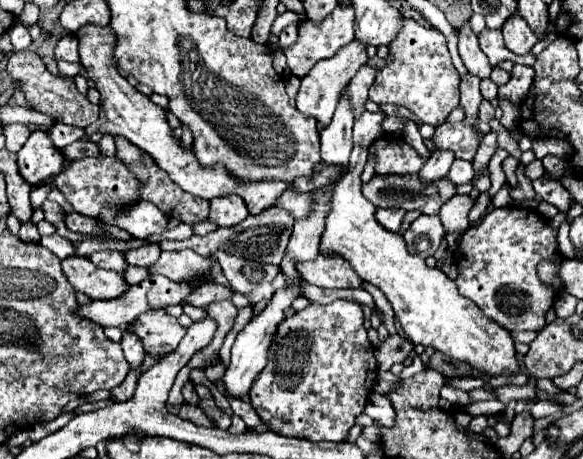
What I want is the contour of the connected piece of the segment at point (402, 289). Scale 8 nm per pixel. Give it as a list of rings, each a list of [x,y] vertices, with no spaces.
[[[365,112],[363,116],[359,116],[359,120],[355,120],[349,170],[341,180],[331,186],[321,186],[313,192],[299,192],[295,188],[287,188],[277,200],[277,206],[285,208],[295,220],[303,220],[311,214],[315,206],[315,194],[327,190],[331,208],[325,216],[325,230],[321,234],[321,254],[327,258],[331,254],[343,256],[365,282],[377,286],[391,302],[403,332],[413,344],[431,346],[437,352],[449,356],[451,360],[469,364],[485,376],[521,372],[513,336],[499,324],[487,320],[487,316],[483,316],[483,312],[479,312],[475,304],[471,304],[465,296],[457,292],[455,282],[447,278],[441,270],[427,268],[425,260],[421,260],[419,256],[411,256],[405,248],[403,236],[385,230],[375,218],[377,208],[369,200],[363,200],[361,172],[367,163],[369,146],[383,132],[379,126],[381,122],[383,116],[371,112]]]

